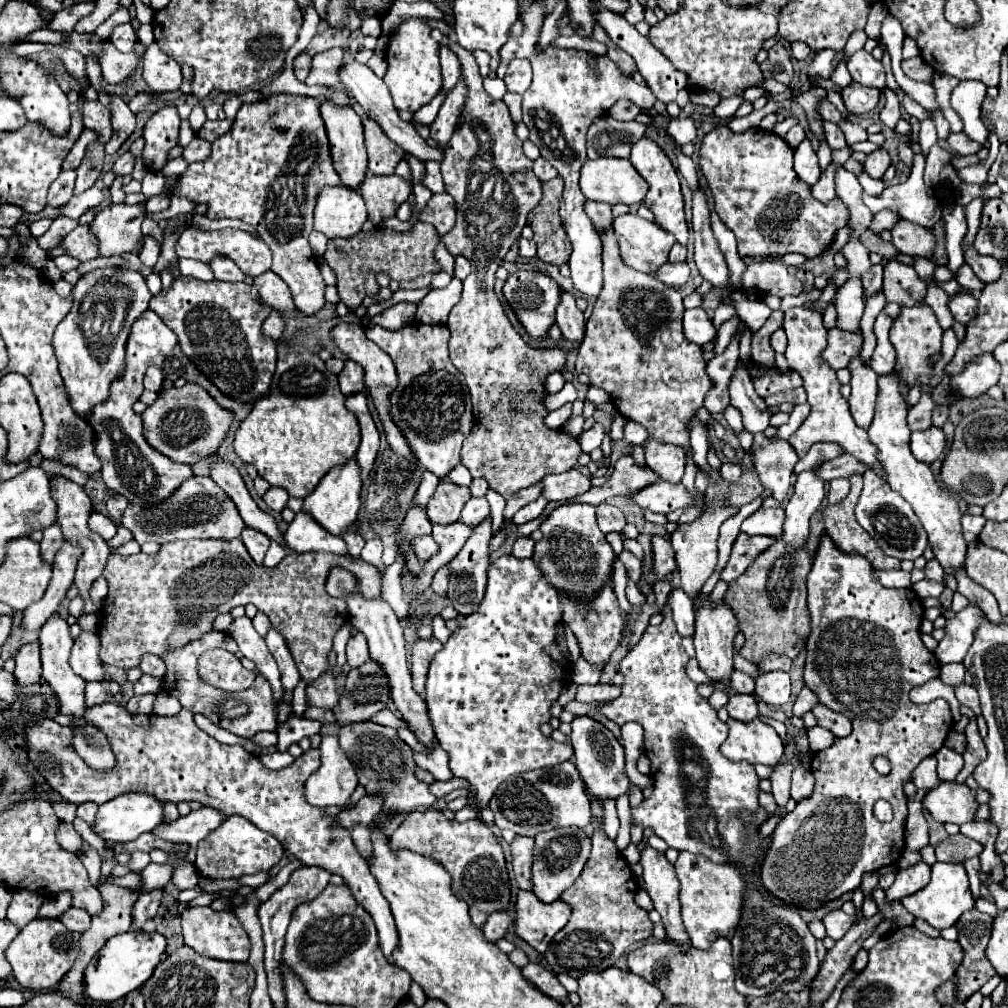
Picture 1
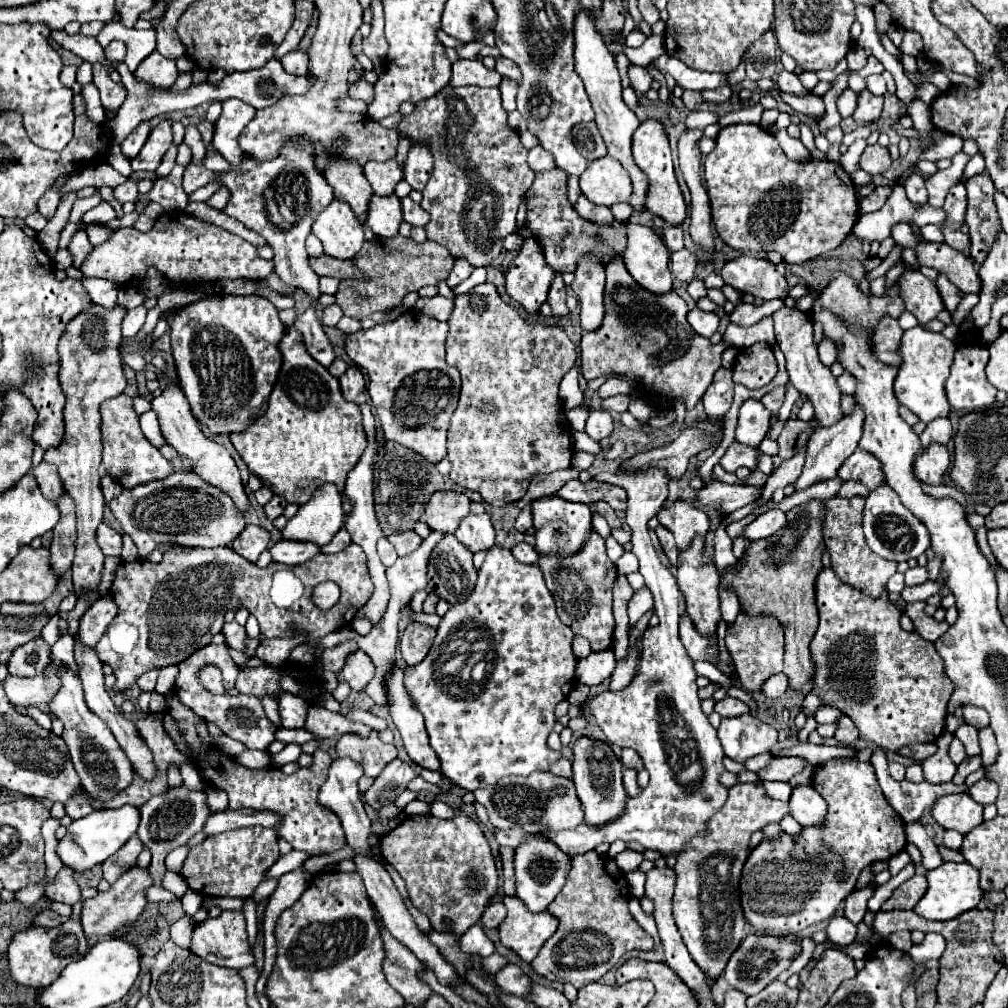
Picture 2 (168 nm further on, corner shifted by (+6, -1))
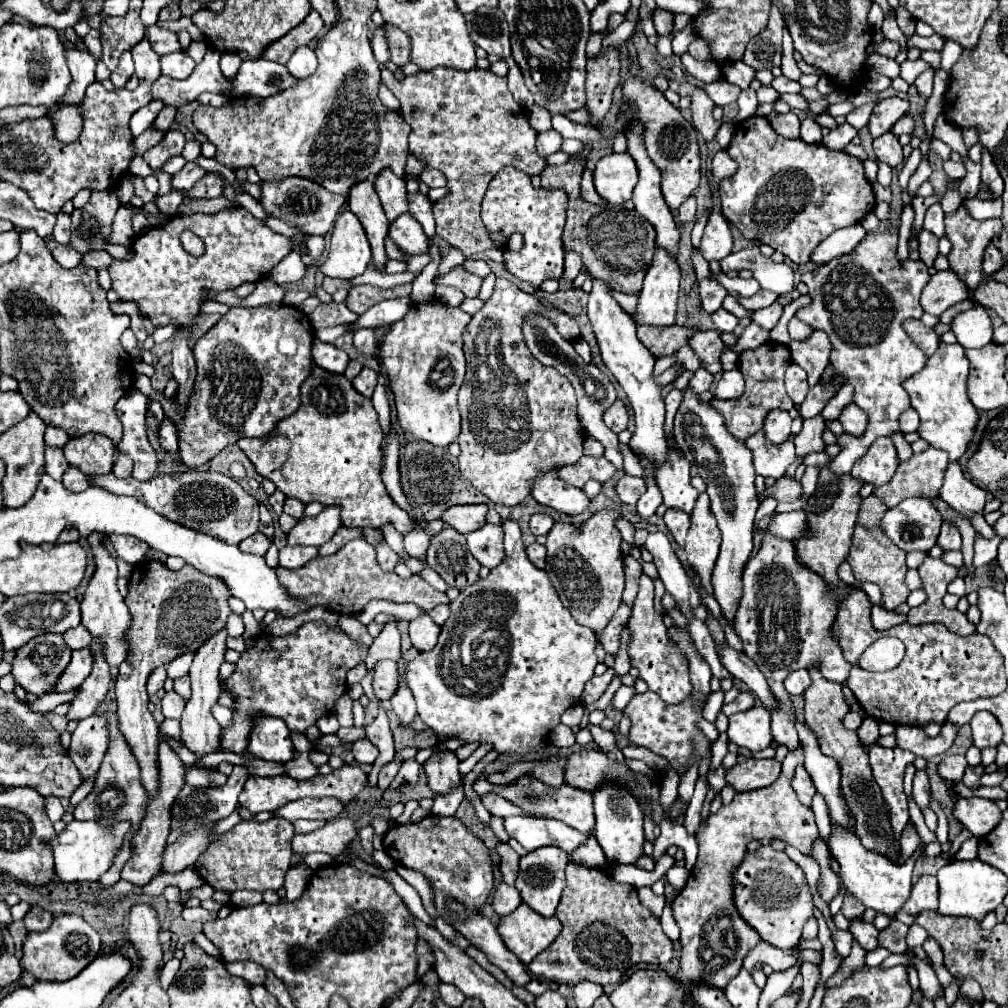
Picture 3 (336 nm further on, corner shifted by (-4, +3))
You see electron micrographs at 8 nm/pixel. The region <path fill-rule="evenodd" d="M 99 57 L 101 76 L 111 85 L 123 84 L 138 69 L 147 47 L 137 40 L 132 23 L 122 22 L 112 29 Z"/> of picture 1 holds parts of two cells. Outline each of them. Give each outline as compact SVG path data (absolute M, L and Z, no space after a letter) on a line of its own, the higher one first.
M130 22L116 25L111 34L109 41L122 53L130 52L134 44L138 42L136 30Z
M107 40L103 43L103 53L99 57L101 76L110 86L118 83L124 85L125 80L138 69L138 64L146 54L146 50L145 44L138 41L130 52L122 53Z

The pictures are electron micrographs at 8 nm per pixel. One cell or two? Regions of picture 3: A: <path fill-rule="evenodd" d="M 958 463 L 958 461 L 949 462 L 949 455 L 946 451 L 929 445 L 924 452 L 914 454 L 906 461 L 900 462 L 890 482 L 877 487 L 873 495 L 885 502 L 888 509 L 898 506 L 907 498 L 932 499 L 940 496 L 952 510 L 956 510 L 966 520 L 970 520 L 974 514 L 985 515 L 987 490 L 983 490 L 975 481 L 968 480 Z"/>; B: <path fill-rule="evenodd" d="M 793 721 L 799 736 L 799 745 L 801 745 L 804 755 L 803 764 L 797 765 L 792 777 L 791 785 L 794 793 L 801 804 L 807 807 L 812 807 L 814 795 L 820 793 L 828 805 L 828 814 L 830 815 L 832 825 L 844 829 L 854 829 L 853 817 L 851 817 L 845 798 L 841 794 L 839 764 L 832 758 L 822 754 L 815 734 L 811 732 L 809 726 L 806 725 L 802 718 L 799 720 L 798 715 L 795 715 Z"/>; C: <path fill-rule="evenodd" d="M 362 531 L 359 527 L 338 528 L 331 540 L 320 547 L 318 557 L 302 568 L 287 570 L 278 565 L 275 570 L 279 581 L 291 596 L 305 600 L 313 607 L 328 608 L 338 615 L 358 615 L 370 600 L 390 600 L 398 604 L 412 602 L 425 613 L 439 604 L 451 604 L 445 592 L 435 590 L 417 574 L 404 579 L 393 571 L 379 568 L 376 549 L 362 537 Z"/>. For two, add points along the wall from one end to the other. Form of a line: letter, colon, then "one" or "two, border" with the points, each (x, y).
A: two, border (949, 462), (946, 465), (941, 487), (938, 490), (939, 495)
B: two, border (803, 764), (810, 778), (817, 792)
C: two, border (361, 537), (350, 539), (331, 554), (318, 556)

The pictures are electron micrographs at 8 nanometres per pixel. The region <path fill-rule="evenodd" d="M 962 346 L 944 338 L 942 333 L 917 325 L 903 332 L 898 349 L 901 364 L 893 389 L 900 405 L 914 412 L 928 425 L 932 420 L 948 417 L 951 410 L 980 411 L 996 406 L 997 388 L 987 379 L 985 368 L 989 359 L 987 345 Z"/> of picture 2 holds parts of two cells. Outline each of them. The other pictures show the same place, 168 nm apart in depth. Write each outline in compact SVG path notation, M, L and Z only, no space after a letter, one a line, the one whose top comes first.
M917 325L903 332L898 349L901 364L893 382L893 389L900 405L909 408L925 425L932 420L948 417L951 412L945 383L957 347L958 342L944 338L940 332L928 330L925 325Z
M958 344L950 372L945 383L945 392L951 410L980 411L996 406L995 397L997 388L994 388L987 379L985 368L989 359L987 345L962 346Z

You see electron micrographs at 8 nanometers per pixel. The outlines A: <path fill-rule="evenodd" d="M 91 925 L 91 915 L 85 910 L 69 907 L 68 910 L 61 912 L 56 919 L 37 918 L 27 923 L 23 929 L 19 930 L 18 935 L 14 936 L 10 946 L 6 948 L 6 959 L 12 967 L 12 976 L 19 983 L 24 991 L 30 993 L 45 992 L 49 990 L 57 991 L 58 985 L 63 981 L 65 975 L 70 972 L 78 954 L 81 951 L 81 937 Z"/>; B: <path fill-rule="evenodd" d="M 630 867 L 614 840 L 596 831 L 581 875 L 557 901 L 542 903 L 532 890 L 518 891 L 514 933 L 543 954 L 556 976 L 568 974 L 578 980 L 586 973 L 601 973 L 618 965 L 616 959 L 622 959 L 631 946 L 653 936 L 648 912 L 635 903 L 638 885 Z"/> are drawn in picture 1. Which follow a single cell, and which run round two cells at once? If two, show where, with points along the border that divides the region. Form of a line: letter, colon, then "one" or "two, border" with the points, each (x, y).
A: two, border (57, 919), (69, 930), (77, 931), (80, 934)
B: two, border (559, 899), (569, 907), (570, 915), (563, 927), (549, 941), (543, 954)

